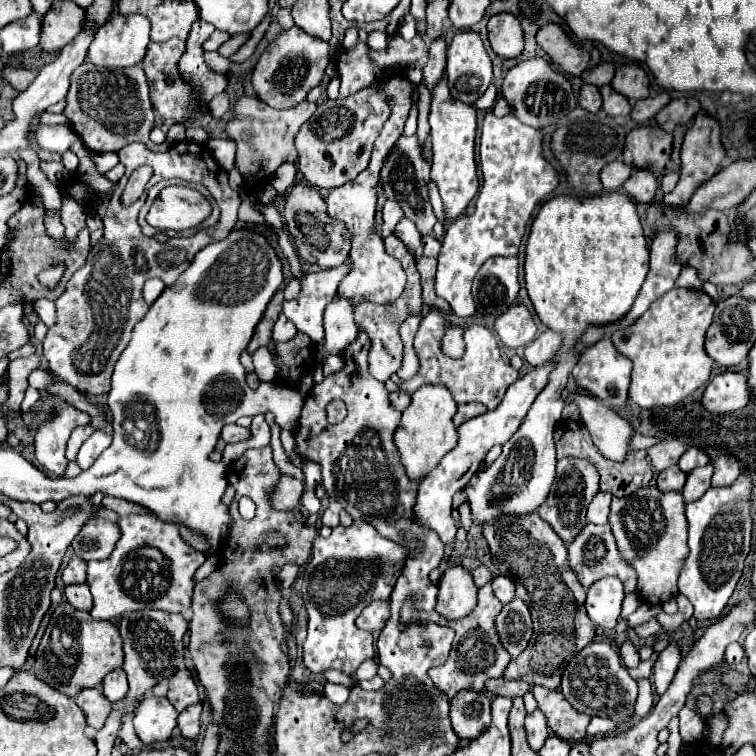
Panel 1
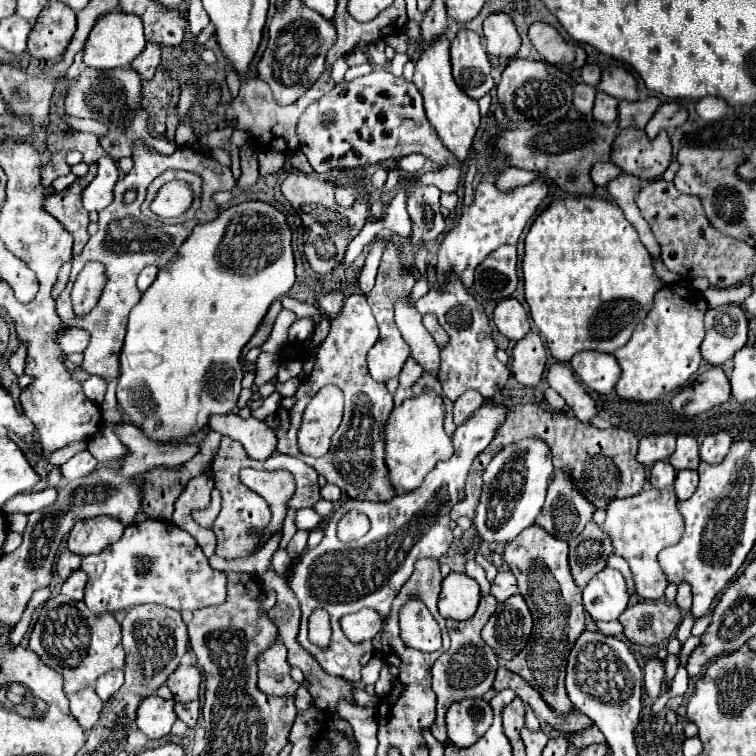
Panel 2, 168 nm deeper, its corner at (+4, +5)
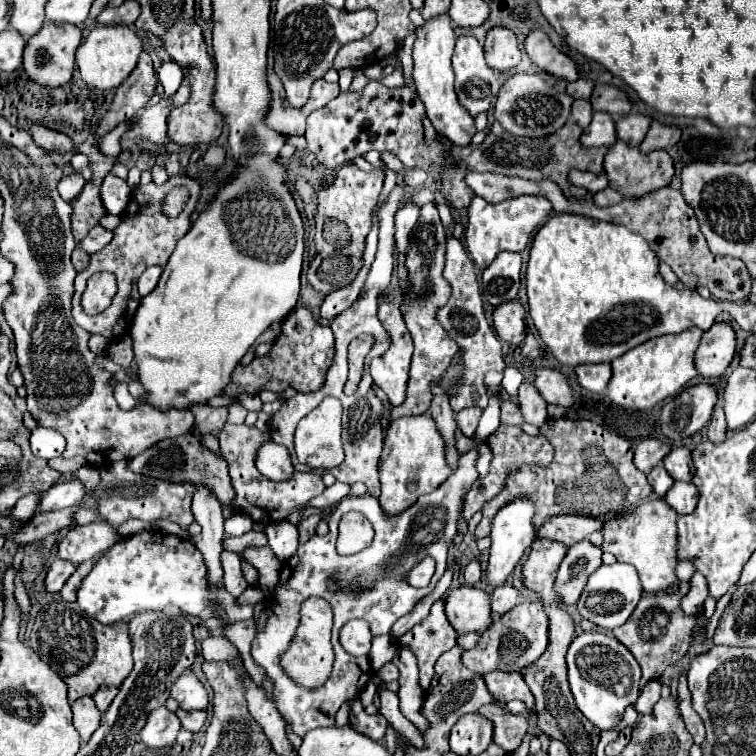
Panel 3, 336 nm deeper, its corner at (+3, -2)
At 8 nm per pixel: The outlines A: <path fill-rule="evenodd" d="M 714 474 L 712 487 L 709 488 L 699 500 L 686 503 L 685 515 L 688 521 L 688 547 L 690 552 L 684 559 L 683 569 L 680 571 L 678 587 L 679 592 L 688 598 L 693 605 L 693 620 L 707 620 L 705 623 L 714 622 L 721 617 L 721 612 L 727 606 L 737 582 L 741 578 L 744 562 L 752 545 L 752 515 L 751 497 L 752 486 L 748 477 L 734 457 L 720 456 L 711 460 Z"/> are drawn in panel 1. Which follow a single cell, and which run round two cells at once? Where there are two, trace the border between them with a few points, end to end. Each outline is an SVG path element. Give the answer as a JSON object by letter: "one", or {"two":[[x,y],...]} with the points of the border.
{"A":{"two":[[744,473],[730,485],[712,487]]}}

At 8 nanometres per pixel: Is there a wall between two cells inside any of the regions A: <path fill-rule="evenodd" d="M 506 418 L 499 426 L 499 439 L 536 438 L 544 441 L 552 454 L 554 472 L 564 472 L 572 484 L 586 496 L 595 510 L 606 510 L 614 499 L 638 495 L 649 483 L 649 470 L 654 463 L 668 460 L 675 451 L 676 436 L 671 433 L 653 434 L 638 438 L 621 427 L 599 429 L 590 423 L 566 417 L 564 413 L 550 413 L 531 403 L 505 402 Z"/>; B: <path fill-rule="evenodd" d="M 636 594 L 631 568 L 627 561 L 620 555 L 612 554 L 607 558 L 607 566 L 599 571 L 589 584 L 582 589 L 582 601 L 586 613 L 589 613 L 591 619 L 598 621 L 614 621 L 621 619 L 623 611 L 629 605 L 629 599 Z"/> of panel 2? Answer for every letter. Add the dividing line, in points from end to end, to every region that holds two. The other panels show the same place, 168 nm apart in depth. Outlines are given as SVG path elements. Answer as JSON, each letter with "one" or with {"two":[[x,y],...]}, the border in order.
{"A":{"two":[[639,439],[635,458],[648,471]]},"B":{"two":[[607,566],[617,569],[623,575],[627,589],[632,595]]}}

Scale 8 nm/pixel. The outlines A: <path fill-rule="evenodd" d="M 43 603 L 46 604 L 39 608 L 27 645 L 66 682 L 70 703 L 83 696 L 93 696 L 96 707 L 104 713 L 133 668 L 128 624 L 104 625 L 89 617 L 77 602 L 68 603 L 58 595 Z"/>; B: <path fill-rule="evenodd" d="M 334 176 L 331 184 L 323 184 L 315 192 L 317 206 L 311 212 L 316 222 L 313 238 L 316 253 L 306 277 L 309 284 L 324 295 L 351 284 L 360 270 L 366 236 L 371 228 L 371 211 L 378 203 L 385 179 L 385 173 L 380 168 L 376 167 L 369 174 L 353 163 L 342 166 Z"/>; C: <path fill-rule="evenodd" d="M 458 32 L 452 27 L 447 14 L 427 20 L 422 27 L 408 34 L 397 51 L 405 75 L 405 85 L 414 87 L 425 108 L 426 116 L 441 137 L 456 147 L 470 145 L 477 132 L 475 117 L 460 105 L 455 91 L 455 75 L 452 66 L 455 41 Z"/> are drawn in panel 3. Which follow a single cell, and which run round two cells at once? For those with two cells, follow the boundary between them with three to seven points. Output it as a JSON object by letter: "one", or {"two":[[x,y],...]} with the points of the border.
{"A":{"two":[[118,687],[102,684],[93,695]]},"B":"one","C":{"two":[[415,32],[411,69],[413,86]]}}

